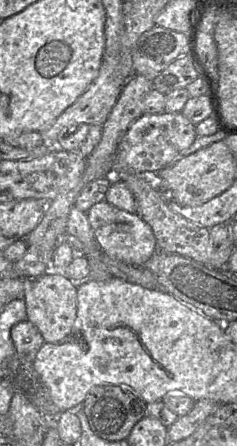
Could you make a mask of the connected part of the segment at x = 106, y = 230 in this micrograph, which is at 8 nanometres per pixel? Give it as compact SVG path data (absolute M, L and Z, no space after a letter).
M103 200L93 205L87 215L99 247L113 259L144 266L158 248L151 226L137 213L121 210Z

